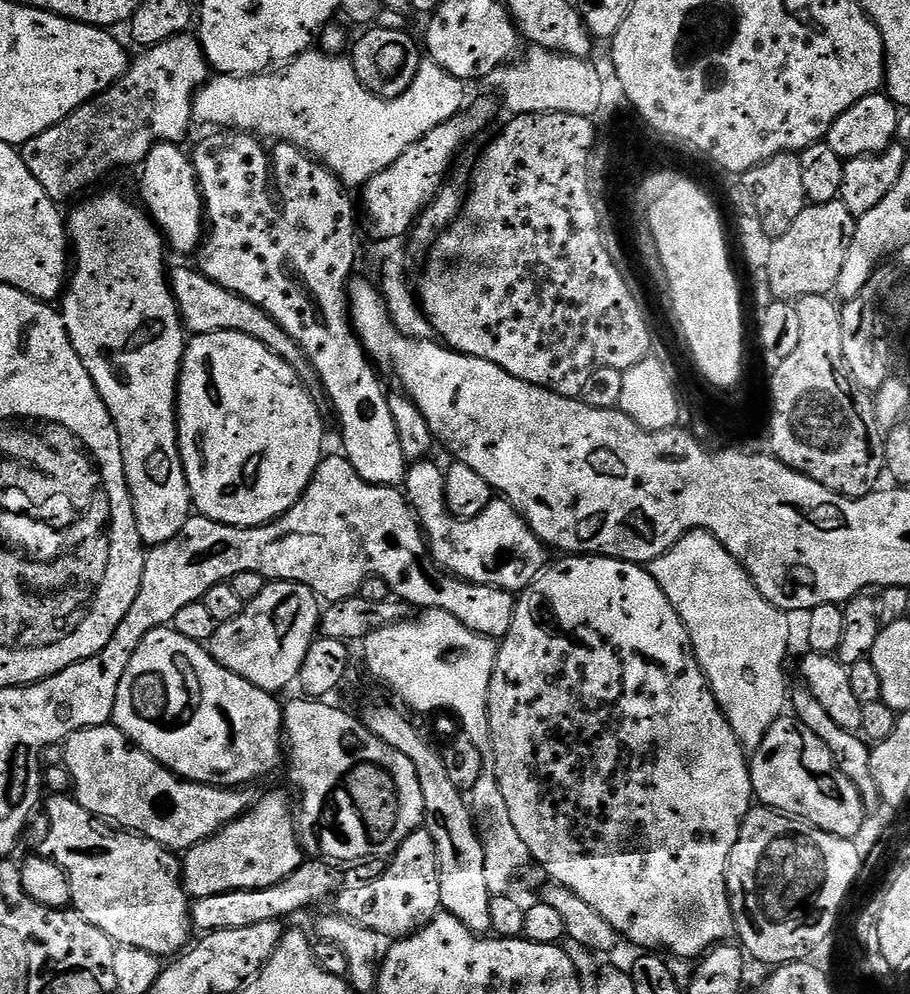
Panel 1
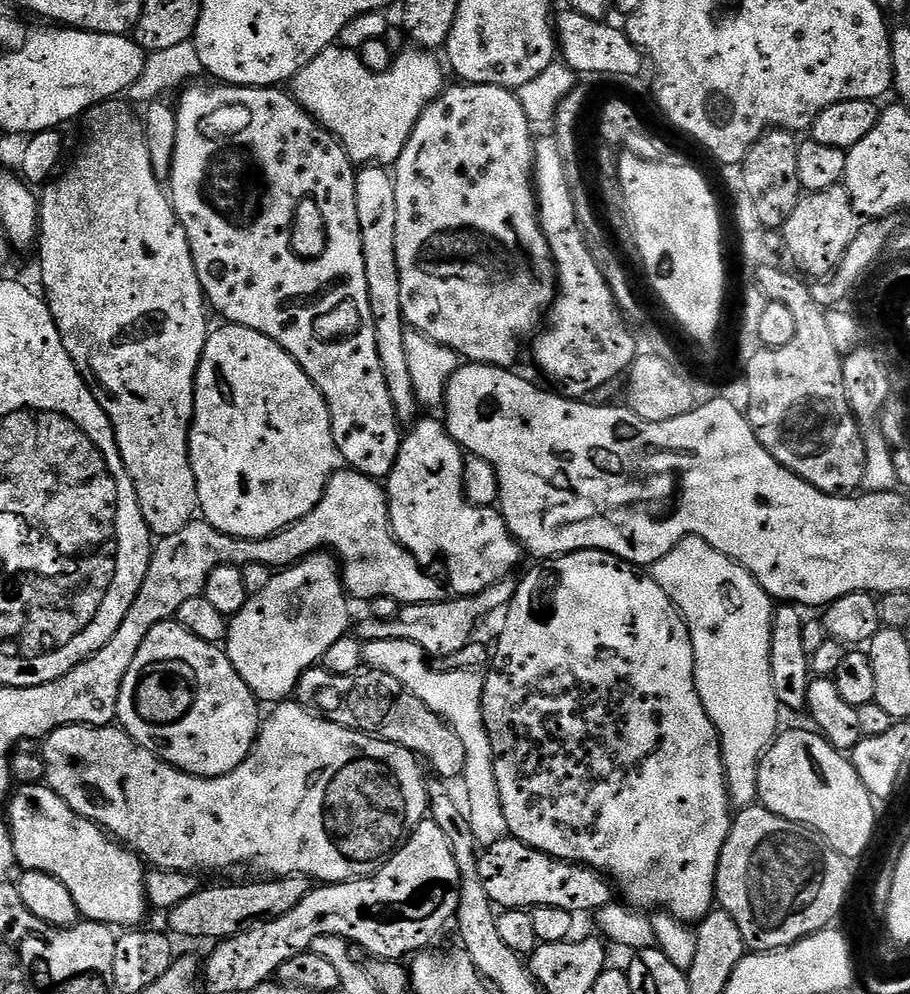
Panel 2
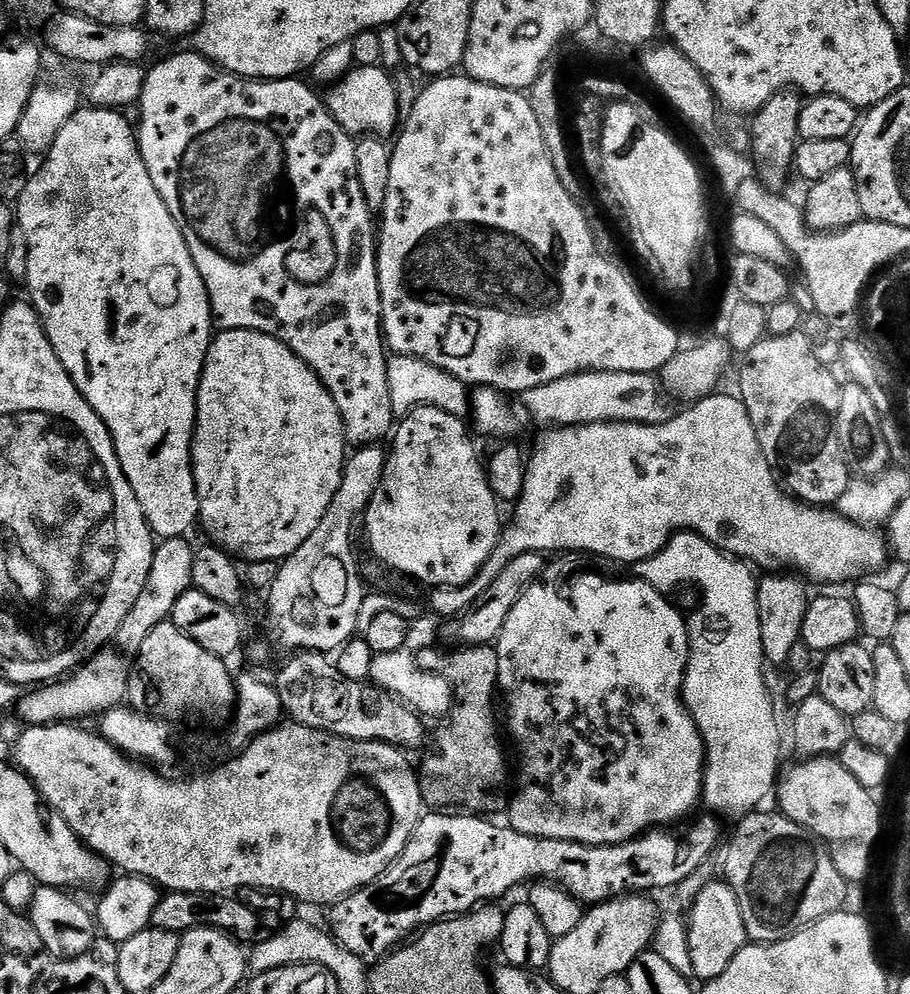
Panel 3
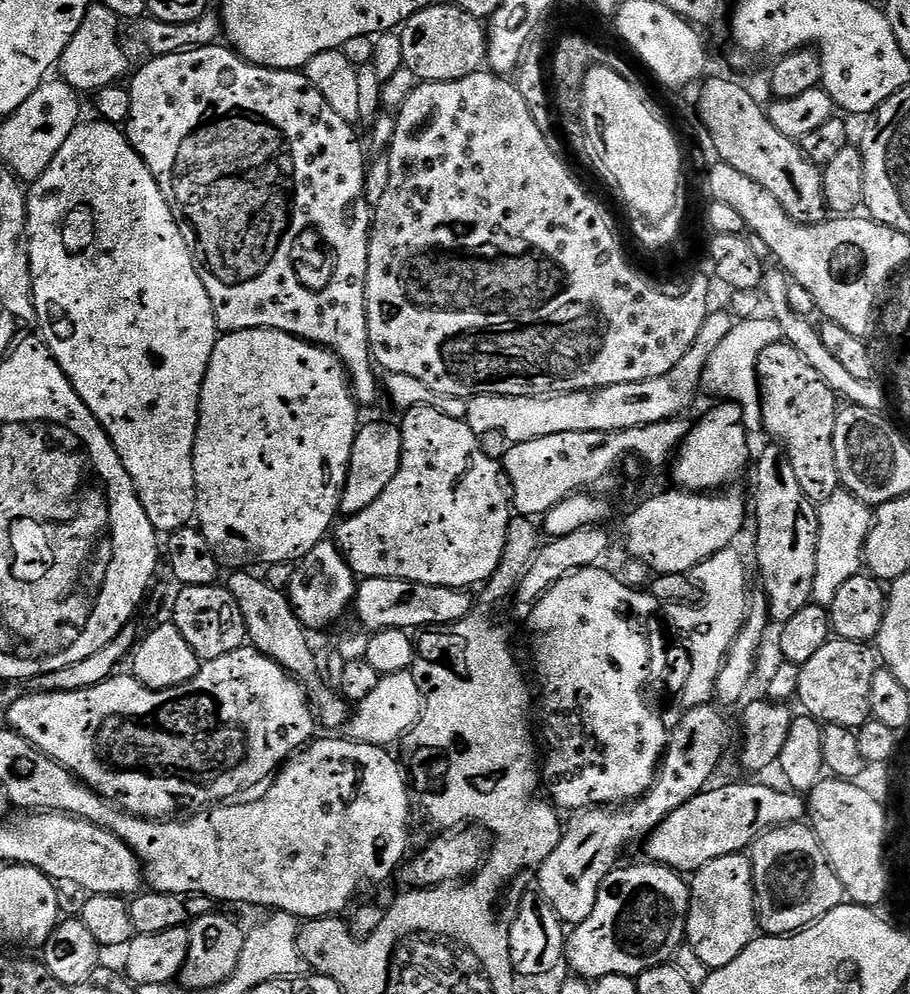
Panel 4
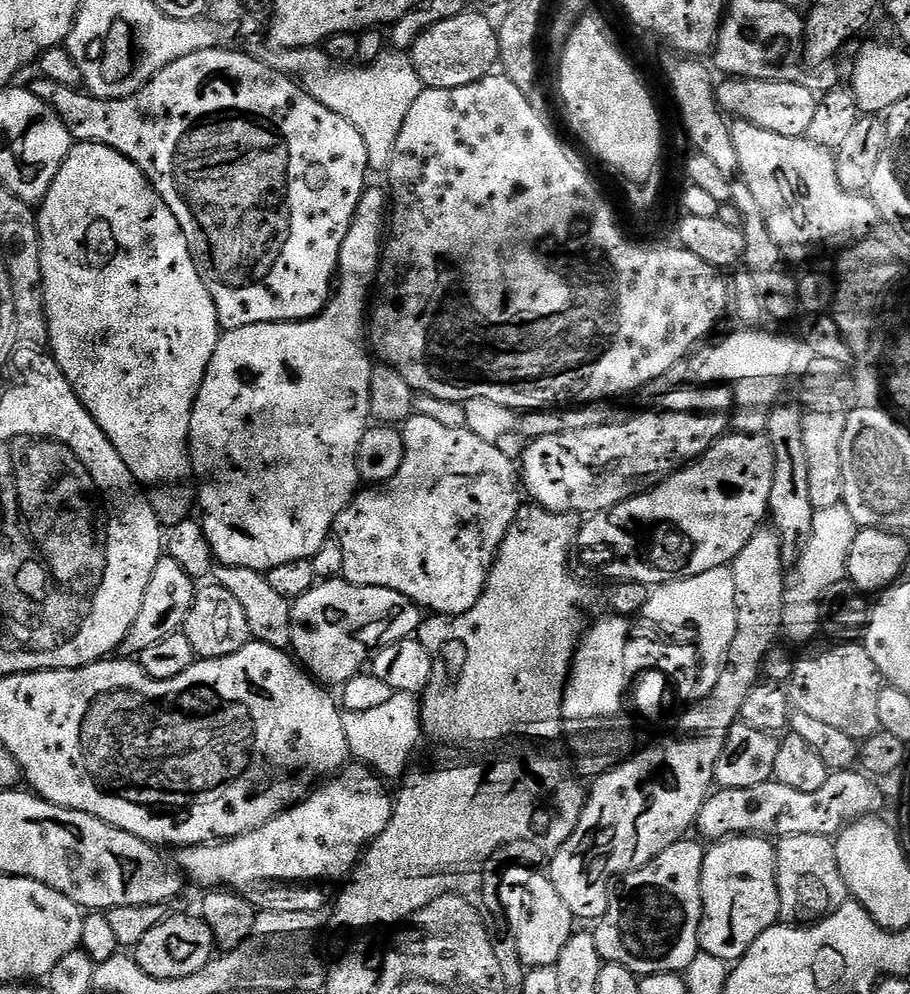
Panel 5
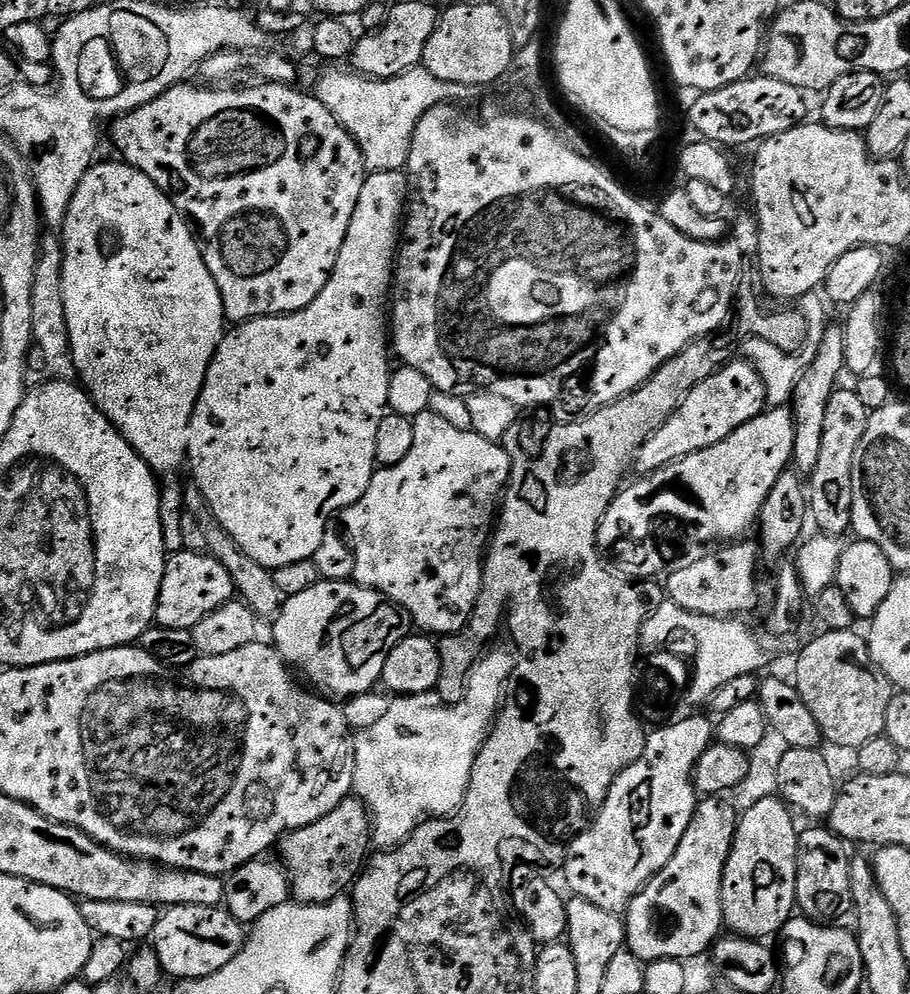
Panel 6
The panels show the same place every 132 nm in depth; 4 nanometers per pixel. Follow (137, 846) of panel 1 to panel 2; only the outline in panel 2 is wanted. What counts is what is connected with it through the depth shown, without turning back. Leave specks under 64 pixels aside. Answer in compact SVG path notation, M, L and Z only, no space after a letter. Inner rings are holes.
M44 782L19 785L11 793L6 815L14 858L24 872L45 872L58 878L70 890L70 898L74 898L74 906L83 919L110 924L120 930L143 925L140 923L144 915L150 912L144 885L146 864L131 848L113 842L99 824L70 810Z

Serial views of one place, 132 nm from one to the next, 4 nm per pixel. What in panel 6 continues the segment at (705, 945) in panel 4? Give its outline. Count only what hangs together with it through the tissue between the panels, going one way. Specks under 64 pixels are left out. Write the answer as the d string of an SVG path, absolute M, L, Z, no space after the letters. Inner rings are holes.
M775 795L756 800L734 828L732 849L720 883L723 927L750 940L779 933L793 915L796 903L796 841L798 827L787 804ZM773 796L773 797L772 797ZM792 815L792 816L791 816Z

